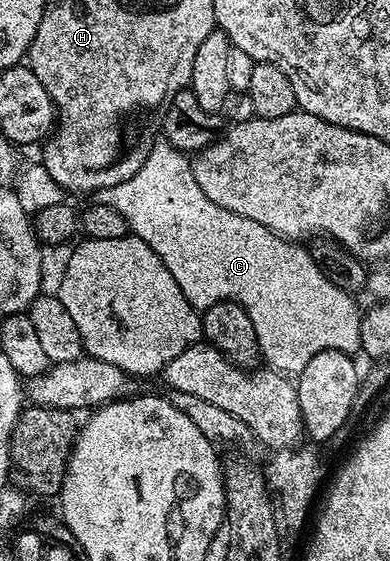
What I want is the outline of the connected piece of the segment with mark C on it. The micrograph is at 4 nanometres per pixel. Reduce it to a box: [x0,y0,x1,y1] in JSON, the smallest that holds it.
[96,140,364,376]

